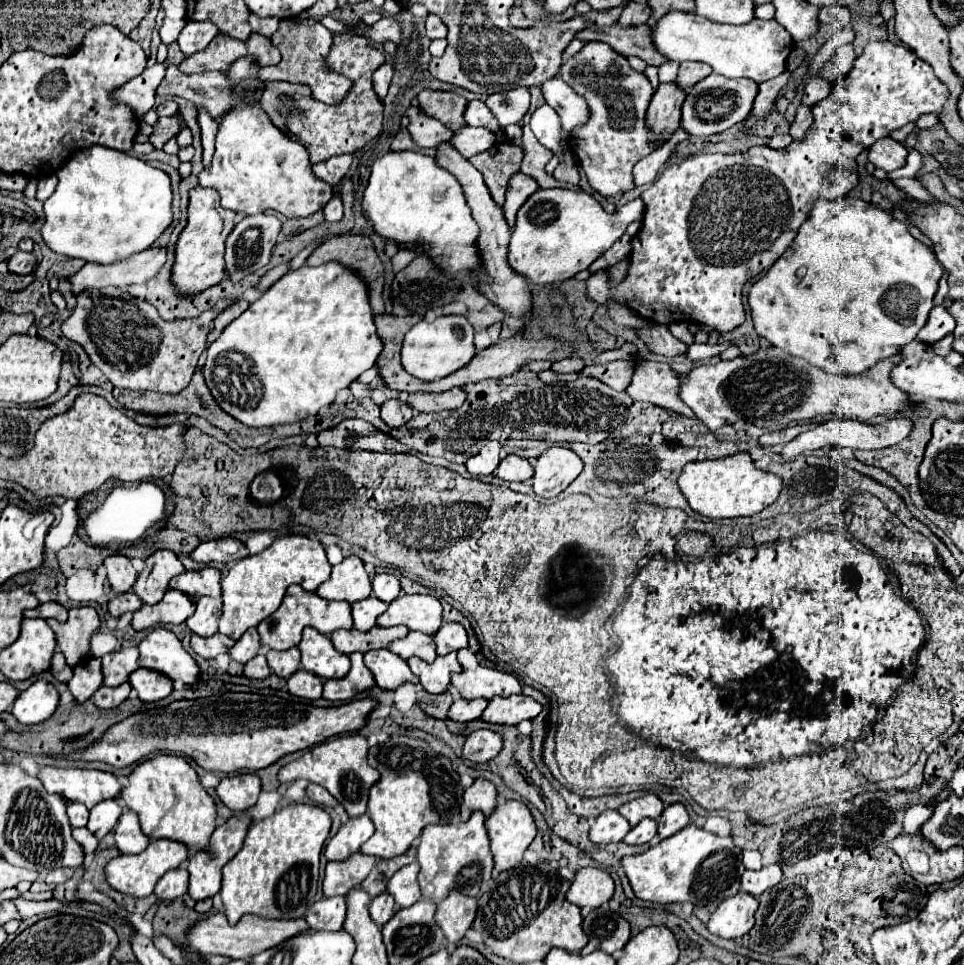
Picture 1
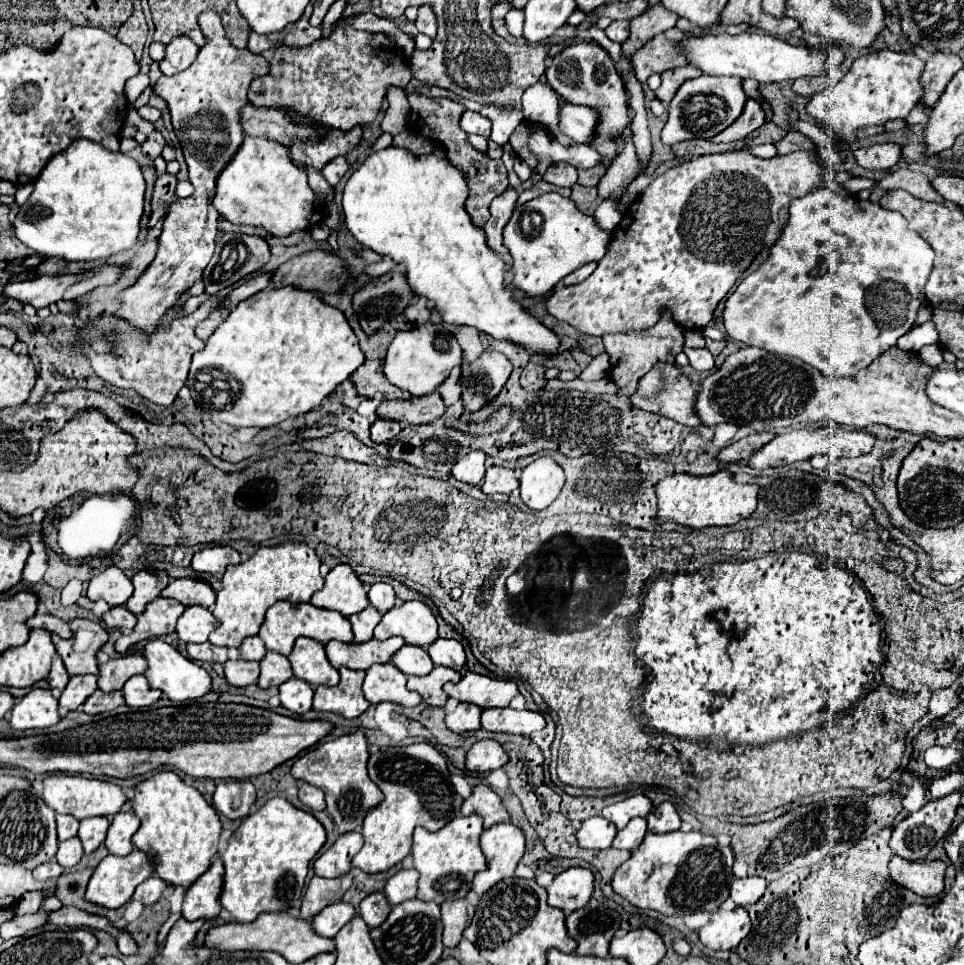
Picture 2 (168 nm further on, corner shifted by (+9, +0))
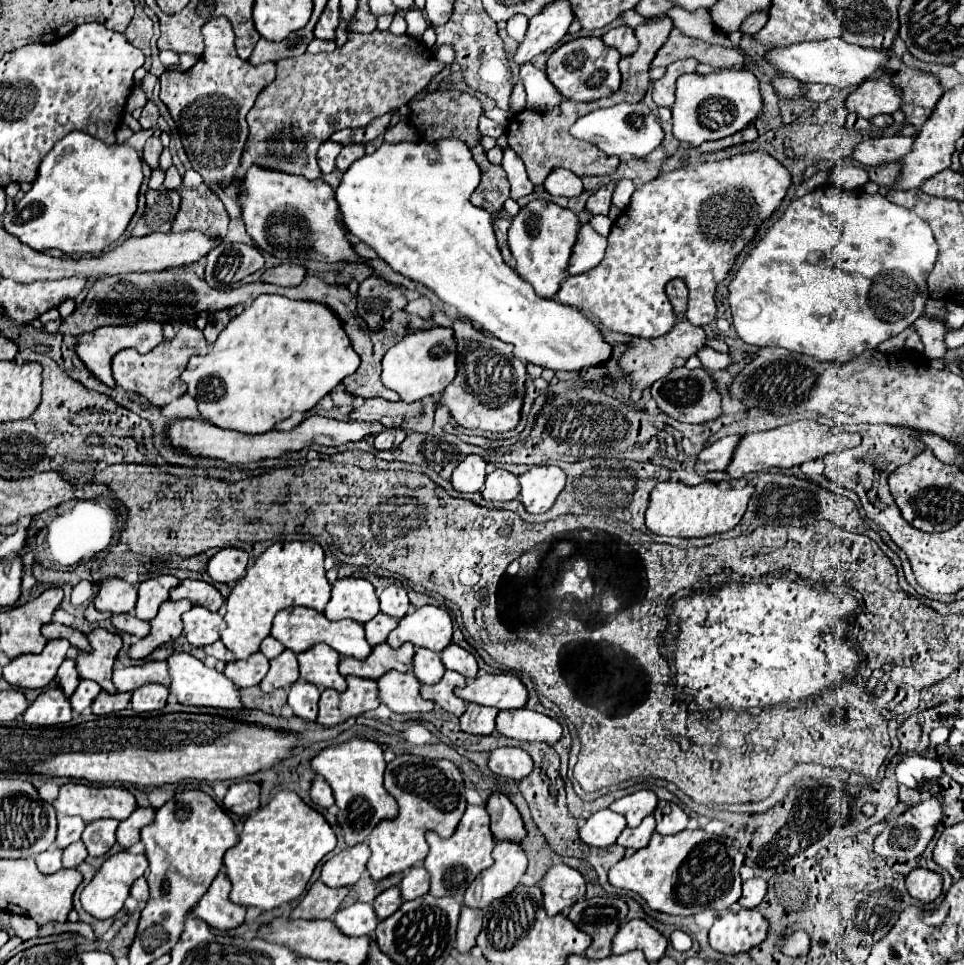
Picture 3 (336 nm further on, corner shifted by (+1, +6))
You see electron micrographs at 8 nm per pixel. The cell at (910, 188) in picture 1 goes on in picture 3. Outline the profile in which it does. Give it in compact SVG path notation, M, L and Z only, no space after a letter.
M841 162L835 164L829 182L843 190L859 190L869 180L867 172L859 166L841 166Z

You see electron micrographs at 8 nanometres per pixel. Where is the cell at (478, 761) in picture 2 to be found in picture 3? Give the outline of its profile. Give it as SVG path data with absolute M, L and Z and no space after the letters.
M497 748L491 752L489 768L493 774L521 782L533 770L533 760L521 748Z

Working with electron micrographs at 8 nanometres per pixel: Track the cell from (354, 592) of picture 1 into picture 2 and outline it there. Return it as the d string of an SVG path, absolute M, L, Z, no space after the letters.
M337 564L327 576L325 586L313 594L313 606L337 610L343 616L351 616L367 608L367 592L349 564Z

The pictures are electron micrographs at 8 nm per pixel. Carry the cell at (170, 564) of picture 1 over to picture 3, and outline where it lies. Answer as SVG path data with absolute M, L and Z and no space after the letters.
M157 576L141 582L135 616L145 622L153 620L157 616L159 606L169 598L169 590L177 586L179 586L179 580L175 576Z

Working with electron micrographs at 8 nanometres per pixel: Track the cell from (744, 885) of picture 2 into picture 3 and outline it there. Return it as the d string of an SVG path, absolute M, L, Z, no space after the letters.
M751 878L743 882L743 894L739 898L739 904L747 910L757 908L761 904L761 900L767 894L767 882L763 878Z

